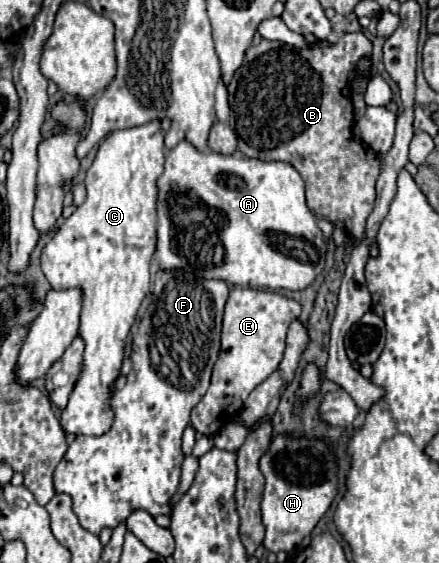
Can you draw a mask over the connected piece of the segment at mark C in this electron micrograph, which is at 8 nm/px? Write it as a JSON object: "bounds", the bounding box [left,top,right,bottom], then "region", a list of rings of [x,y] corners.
{"bounds":[42,119,164,435],"region":[[[154,119],[154,121],[148,121],[144,125],[138,125],[138,127],[130,127],[130,129],[122,129],[122,131],[114,131],[110,135],[104,137],[104,141],[100,143],[98,151],[96,151],[96,157],[90,165],[90,169],[86,171],[86,201],[84,205],[80,205],[66,221],[64,225],[56,231],[56,235],[50,239],[50,243],[42,249],[42,271],[46,275],[46,279],[50,281],[50,285],[54,289],[68,289],[68,287],[80,287],[84,291],[84,305],[82,305],[82,315],[80,315],[80,337],[86,341],[86,351],[84,351],[84,363],[82,363],[82,373],[76,381],[76,387],[70,395],[70,401],[68,401],[68,407],[62,411],[62,417],[60,417],[60,425],[66,433],[74,433],[74,435],[100,435],[100,433],[106,433],[112,425],[112,411],[108,407],[108,399],[110,399],[110,391],[108,391],[108,385],[118,377],[118,371],[120,371],[120,365],[122,365],[122,359],[124,359],[124,339],[136,319],[136,311],[142,303],[142,299],[146,297],[148,289],[150,289],[150,261],[152,261],[152,255],[156,251],[156,197],[158,197],[158,179],[160,175],[164,173],[164,131],[160,129],[160,119]]]}

